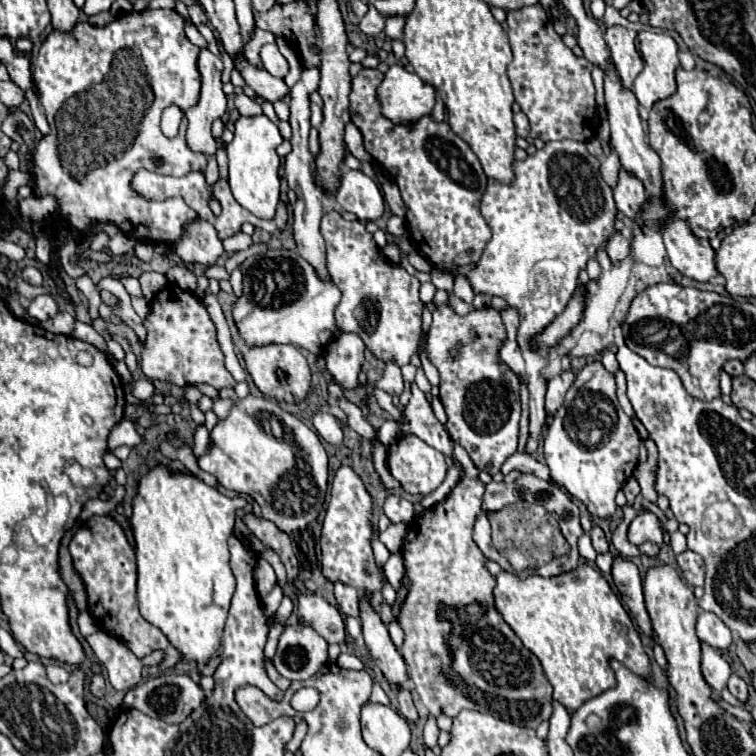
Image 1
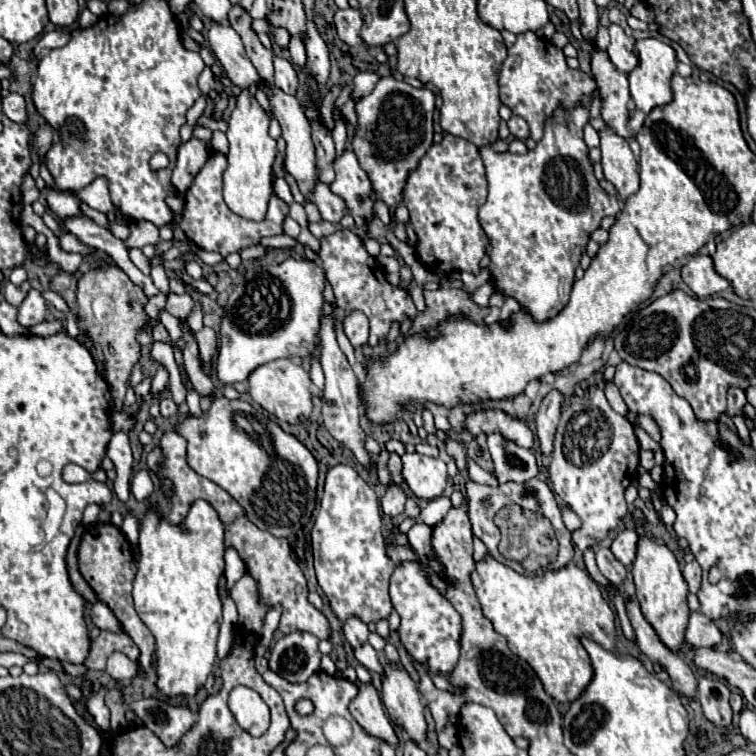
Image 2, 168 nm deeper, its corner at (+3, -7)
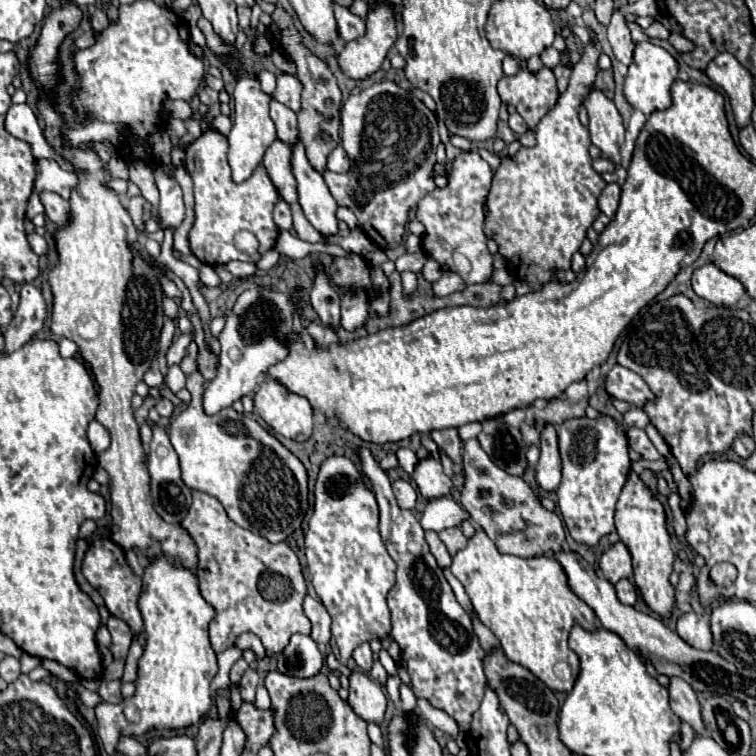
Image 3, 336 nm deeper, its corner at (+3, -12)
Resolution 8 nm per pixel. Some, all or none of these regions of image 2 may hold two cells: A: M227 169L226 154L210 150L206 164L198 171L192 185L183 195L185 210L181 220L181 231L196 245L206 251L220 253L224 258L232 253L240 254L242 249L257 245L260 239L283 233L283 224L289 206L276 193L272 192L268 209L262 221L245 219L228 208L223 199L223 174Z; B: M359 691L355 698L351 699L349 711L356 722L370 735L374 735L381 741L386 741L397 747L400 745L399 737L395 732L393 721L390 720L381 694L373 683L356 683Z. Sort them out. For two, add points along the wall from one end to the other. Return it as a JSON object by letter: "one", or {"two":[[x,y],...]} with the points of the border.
{"A":"one","B":"one"}

